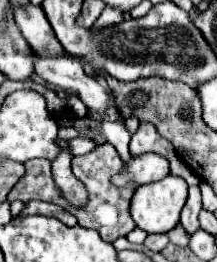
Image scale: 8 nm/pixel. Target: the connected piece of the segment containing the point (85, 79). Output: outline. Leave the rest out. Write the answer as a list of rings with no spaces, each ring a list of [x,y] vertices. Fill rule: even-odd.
[[[32,51],[34,73],[50,87],[58,87],[68,93],[76,93],[86,107],[92,111],[104,111],[110,93],[90,75],[84,73],[82,65],[70,55],[40,57]]]

